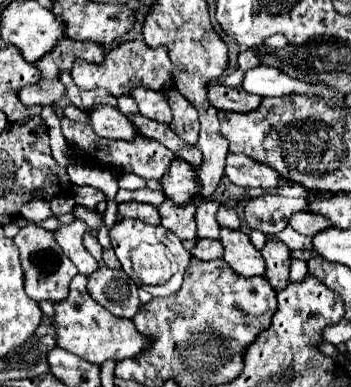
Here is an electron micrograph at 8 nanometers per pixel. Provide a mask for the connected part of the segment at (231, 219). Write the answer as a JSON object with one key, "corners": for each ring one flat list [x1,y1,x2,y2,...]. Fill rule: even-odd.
{"corners":[[221,206,217,210,217,222,219,222,219,226,227,226,231,230,237,230,241,226,241,220,239,220,237,212,233,208,229,208,229,206]]}

